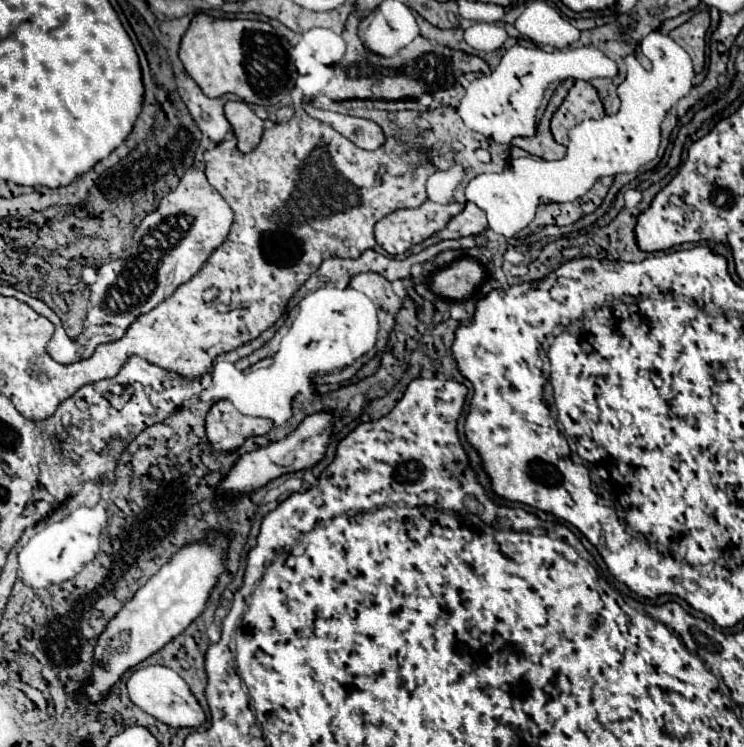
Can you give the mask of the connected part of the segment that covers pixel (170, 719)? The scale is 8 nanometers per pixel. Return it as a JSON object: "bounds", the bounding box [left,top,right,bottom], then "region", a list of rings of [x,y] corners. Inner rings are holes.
{"bounds":[126,665,206,729],"region":[[[162,665],[142,667],[132,673],[126,685],[128,685],[130,701],[136,707],[140,707],[144,713],[152,715],[154,719],[162,721],[168,727],[194,727],[196,729],[206,721],[204,709],[198,705],[196,697],[190,693],[186,681],[168,667],[162,667]]]}

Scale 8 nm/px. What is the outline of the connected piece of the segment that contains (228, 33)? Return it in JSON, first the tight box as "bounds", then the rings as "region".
{"bounds":[180,13,298,107],"region":[[[198,13],[192,19],[186,35],[182,37],[180,61],[186,73],[200,85],[206,97],[220,97],[232,93],[250,105],[264,105],[264,107],[272,107],[280,103],[286,95],[290,95],[298,77],[298,71],[288,51],[284,49],[282,39],[278,37],[278,33],[270,23],[250,21],[250,19],[214,19],[206,13]]]}

